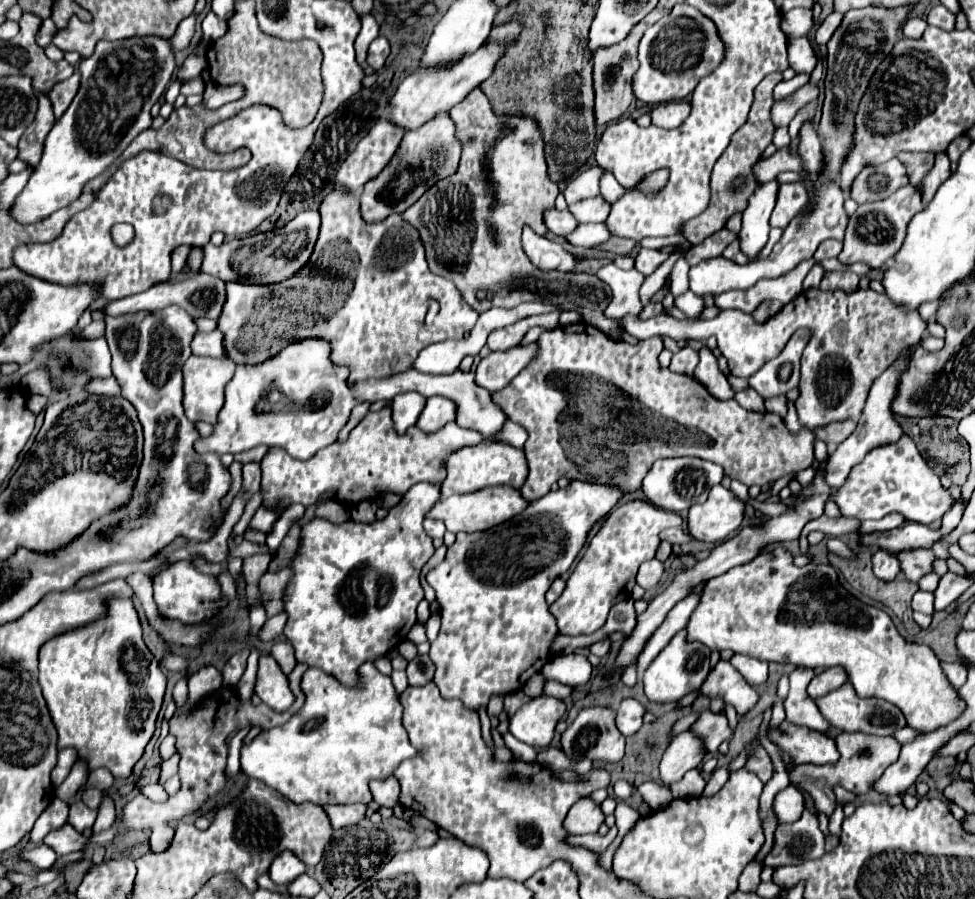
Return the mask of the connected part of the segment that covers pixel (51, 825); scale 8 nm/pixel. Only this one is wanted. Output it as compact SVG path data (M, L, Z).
M54 797L48 808L39 816L38 820L36 820L34 830L30 832L32 842L42 842L42 838L44 838L48 832L52 832L52 830L56 830L56 828L60 828L60 826L66 824L68 814L69 805Z

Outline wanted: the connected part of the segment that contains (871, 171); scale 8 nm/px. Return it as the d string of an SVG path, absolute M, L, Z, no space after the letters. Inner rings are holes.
M890 160L886 164L868 164L852 182L850 198L858 204L876 202L888 198L898 188L908 184L906 168L900 160Z

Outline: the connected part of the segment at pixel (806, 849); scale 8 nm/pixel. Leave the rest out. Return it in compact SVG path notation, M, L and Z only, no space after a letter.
M804 810L796 822L778 824L774 832L774 846L764 858L764 864L778 868L814 860L824 854L824 844L826 840L818 828L818 818Z

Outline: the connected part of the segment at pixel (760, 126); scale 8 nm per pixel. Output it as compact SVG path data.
M774 72L774 74L768 74L756 86L754 104L752 104L748 122L738 130L738 134L734 134L730 146L724 150L722 158L718 158L718 162L714 164L712 178L710 178L710 204L708 204L708 208L698 218L692 218L690 222L684 222L682 224L682 236L688 242L702 242L710 234L722 230L726 226L726 220L732 214L738 214L738 212L744 212L746 210L750 196L760 186L760 182L756 180L756 176L752 172L752 166L760 160L762 152L772 142L774 130L776 130L776 126L774 126L774 122L770 118L770 108L772 108L772 90L774 90L774 86L780 80L782 80L782 74L780 72Z

